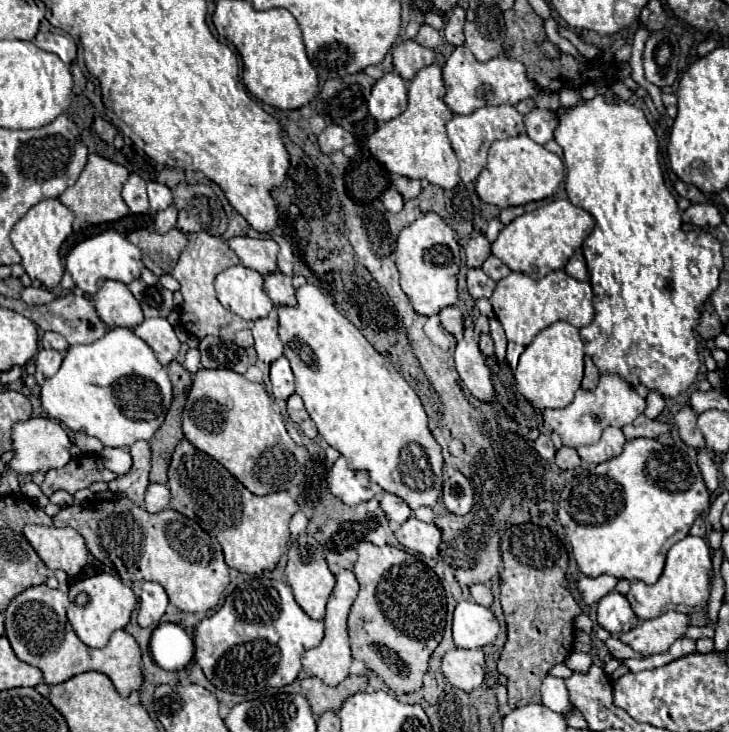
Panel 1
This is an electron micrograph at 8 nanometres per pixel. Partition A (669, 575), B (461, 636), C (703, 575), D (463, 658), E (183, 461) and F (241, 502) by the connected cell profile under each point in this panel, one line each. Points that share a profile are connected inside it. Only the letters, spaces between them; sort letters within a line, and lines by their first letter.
A C
B
D
E F

